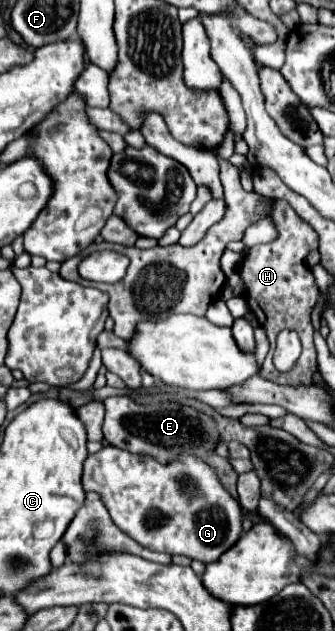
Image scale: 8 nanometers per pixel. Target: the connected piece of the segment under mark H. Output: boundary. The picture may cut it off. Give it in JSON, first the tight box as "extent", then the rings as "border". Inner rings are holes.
{"extent":[240,199,318,385],"border":[[[282,199],[274,201],[272,219],[274,219],[278,233],[280,233],[278,239],[274,239],[268,245],[254,245],[248,251],[248,255],[244,257],[244,263],[240,269],[240,277],[246,285],[248,299],[252,301],[252,303],[248,303],[248,307],[256,315],[258,323],[268,331],[268,339],[270,339],[270,353],[260,369],[260,375],[264,379],[270,379],[270,381],[280,383],[280,385],[300,385],[300,383],[310,385],[312,373],[316,371],[316,349],[312,343],[314,331],[312,331],[310,311],[318,301],[318,287],[316,287],[312,271],[306,267],[306,255],[310,249],[318,247],[318,235]],[[284,329],[292,329],[300,335],[302,355],[290,371],[278,373],[278,369],[274,369],[274,365],[272,365],[272,353],[276,347],[276,335]]]}

